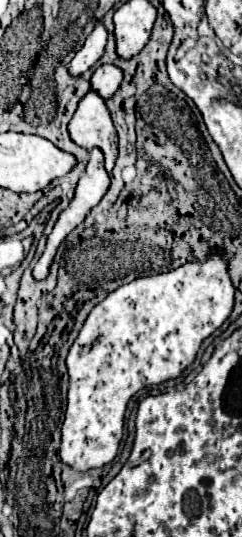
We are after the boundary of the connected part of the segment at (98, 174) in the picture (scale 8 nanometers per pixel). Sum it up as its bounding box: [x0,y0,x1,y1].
[33,150,109,280]

